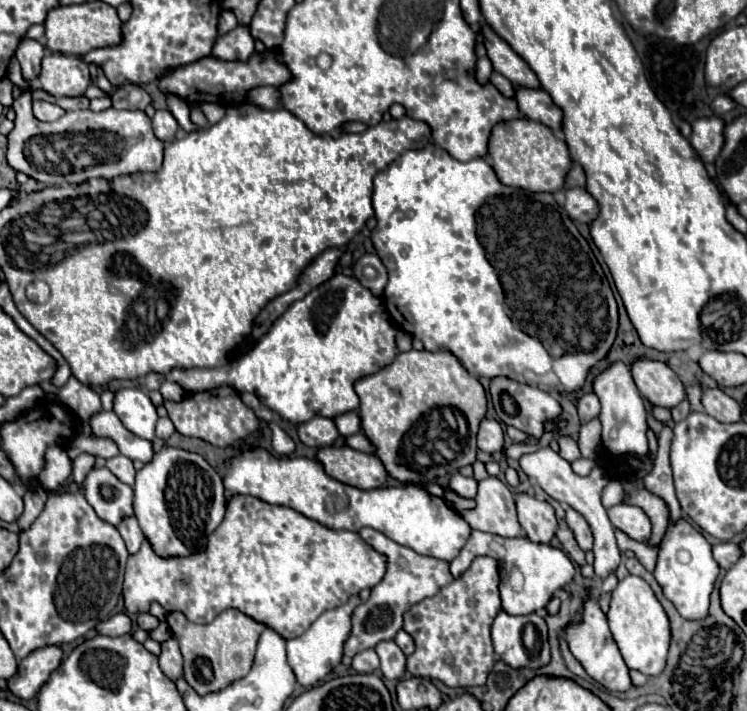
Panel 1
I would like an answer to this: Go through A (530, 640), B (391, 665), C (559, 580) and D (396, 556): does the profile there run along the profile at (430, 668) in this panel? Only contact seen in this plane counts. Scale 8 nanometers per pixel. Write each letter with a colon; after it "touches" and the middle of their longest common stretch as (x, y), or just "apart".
A: touches (491, 636)
B: touches (405, 665)
C: touches (479, 556)
D: touches (421, 600)

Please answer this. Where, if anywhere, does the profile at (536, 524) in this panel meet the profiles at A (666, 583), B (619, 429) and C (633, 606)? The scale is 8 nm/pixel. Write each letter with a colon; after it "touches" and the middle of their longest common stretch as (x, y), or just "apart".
A: apart
B: apart
C: apart

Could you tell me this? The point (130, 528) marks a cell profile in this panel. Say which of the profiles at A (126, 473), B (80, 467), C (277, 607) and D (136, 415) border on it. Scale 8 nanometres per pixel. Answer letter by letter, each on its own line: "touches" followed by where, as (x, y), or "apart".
A: apart
B: apart
C: touches (139, 548)
D: apart

